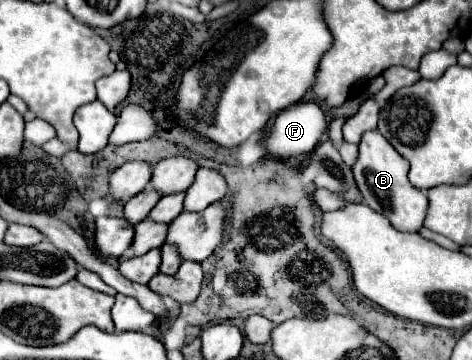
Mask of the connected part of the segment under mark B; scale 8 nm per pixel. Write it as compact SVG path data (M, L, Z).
M366 132L362 136L360 156L352 172L356 178L356 186L370 208L384 214L394 224L394 228L402 232L420 232L428 210L428 196L410 184L406 160L402 160L402 156L394 152L390 142L382 134Z

